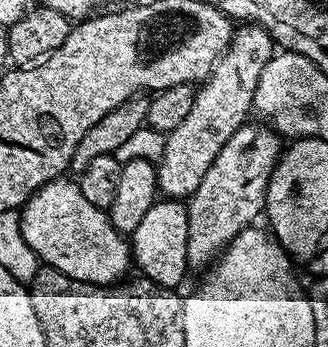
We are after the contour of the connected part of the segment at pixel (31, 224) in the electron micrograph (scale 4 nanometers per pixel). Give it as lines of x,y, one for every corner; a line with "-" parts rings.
57,178
46,182
24,203
20,212
22,238
26,238
30,250
34,250
47,267
56,268
62,274
87,284
115,285
129,275
127,274
128,264
130,266
129,241
113,226
107,211
98,206
90,206
90,202
86,202
86,197
82,194
79,183
75,179
68,179

